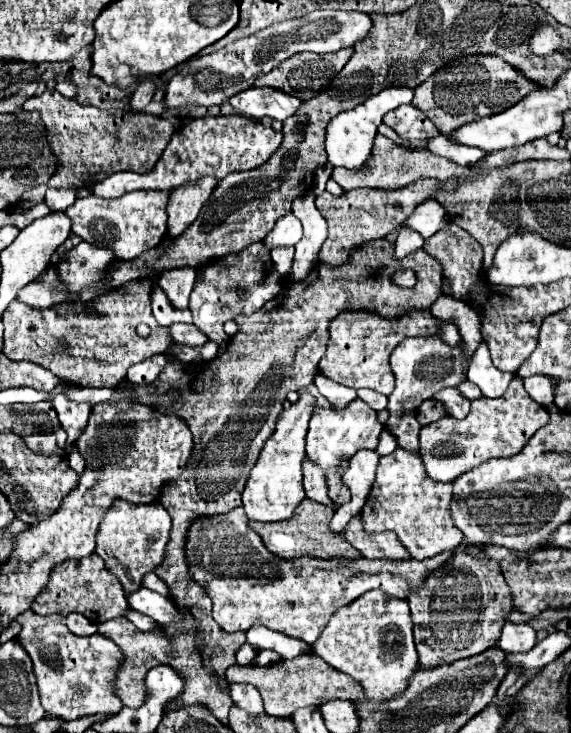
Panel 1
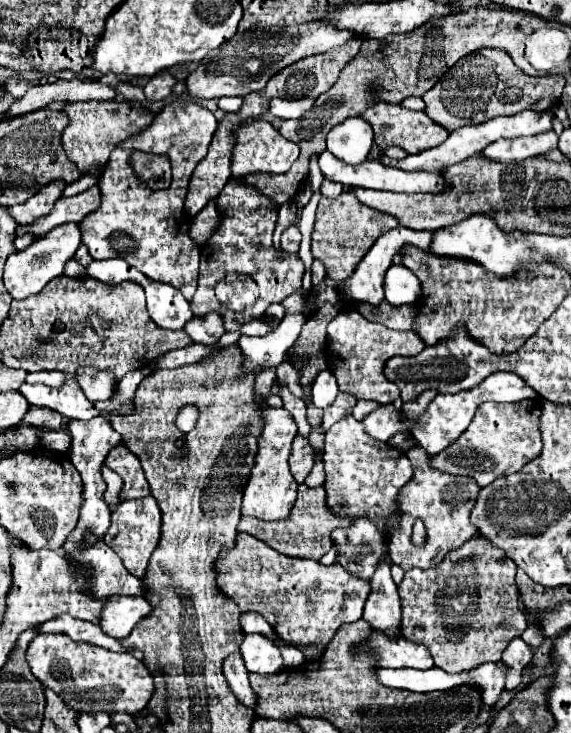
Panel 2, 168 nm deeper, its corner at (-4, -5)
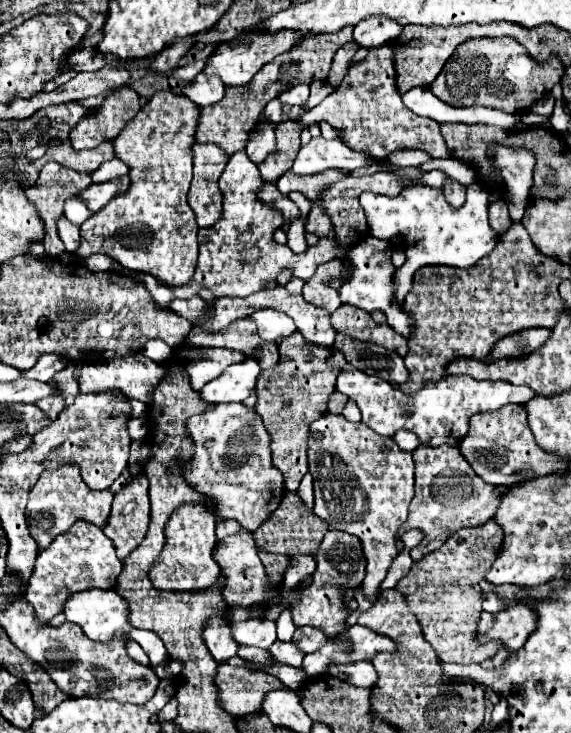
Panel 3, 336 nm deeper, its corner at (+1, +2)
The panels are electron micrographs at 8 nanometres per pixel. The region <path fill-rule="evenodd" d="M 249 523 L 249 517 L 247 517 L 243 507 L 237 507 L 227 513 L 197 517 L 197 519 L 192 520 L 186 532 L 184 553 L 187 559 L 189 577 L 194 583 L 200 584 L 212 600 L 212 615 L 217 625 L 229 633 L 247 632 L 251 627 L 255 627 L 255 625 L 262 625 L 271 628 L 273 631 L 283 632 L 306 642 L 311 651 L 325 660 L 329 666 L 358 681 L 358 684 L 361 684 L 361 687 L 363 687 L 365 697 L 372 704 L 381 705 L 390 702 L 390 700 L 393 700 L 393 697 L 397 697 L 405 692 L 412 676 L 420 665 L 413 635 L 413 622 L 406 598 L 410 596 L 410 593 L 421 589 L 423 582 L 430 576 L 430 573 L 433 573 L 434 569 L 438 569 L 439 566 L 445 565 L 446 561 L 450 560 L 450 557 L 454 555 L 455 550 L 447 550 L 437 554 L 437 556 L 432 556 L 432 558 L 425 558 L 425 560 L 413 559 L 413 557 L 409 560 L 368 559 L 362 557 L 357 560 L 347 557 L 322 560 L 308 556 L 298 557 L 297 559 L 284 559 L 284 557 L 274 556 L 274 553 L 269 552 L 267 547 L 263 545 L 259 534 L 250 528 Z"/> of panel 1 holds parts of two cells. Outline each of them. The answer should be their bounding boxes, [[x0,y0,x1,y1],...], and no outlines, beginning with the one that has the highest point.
[[184,507,455,648],[311,589,419,705]]

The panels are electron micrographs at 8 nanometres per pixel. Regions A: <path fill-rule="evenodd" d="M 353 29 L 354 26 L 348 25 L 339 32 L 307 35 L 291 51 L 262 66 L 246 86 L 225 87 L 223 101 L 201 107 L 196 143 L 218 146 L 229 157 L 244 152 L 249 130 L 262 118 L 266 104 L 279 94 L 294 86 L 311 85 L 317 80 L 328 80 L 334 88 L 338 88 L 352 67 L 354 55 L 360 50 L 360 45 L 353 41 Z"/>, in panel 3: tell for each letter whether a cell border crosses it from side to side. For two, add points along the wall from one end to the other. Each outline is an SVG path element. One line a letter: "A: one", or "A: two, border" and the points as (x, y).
A: two, border (352, 41), (348, 41), (335, 52), (326, 76), (327, 79)

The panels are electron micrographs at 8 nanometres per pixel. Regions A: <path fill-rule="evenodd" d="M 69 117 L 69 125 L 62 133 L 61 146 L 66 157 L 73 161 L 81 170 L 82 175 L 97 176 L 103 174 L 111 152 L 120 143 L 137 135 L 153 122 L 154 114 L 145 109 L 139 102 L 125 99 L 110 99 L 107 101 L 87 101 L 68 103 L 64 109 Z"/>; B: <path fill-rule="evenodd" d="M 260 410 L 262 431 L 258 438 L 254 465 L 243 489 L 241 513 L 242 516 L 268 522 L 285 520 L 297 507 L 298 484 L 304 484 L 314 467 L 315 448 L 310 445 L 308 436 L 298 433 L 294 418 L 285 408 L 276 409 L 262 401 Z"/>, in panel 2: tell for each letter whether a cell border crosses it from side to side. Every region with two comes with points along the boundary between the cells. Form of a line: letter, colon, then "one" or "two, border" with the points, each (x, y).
A: one
B: two, border (297, 431), (292, 439), (290, 455), (287, 459), (290, 473), (297, 484)

